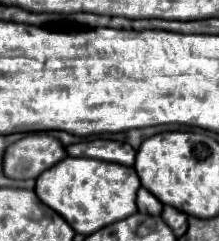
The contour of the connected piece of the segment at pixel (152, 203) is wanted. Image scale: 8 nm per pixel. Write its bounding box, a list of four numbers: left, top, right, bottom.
[136,187,162,215]

